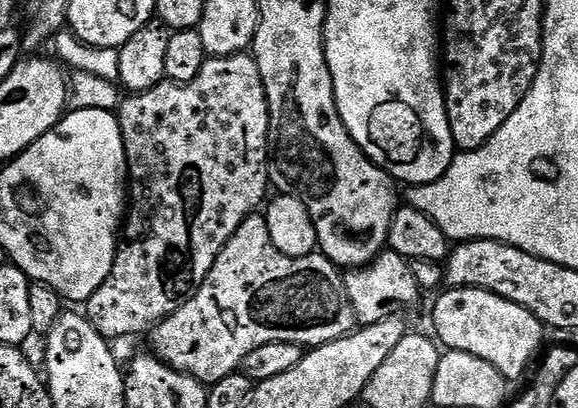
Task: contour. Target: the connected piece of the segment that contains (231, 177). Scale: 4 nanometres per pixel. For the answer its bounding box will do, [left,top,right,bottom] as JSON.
[85,54,271,342]

